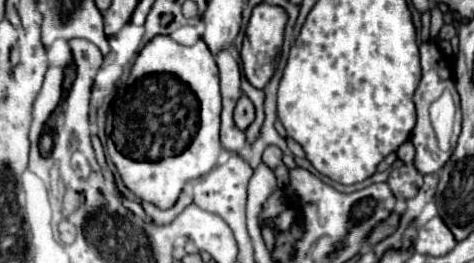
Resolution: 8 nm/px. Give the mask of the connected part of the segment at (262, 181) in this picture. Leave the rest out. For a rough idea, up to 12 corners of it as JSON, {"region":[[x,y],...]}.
{"region":[[263,163],[249,183],[249,219],[277,189],[275,175]]}

